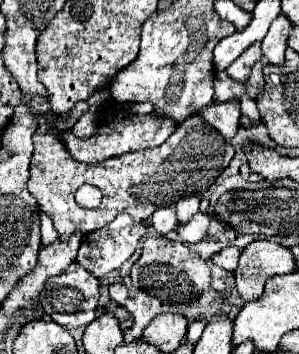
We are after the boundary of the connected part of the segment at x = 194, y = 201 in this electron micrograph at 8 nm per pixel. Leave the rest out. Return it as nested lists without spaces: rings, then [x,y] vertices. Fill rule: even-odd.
[[[190,194],[186,198],[182,198],[178,204],[176,204],[176,210],[178,210],[178,224],[186,224],[186,220],[190,220],[190,216],[194,216],[200,208],[200,194]]]

